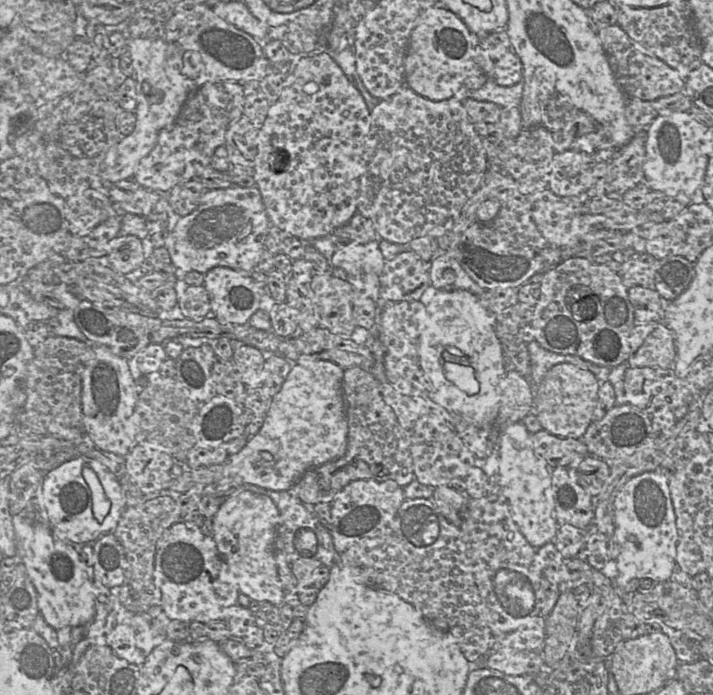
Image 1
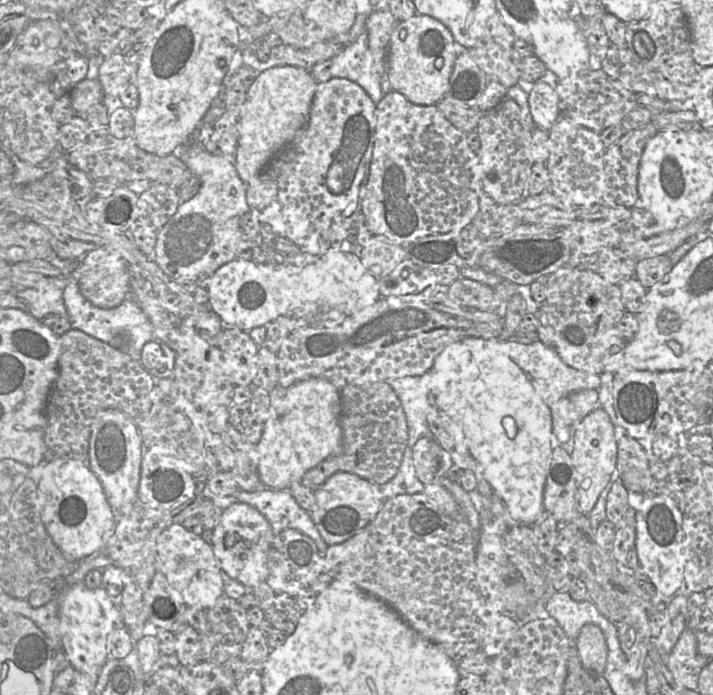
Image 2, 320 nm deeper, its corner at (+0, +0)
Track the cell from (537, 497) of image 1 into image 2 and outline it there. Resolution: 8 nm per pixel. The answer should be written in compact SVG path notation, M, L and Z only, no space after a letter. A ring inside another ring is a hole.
M465 337L461 340L453 342L448 345L439 354L432 367L424 374L419 376L406 376L391 378L386 381L398 396L403 407L407 425L408 425L408 444L403 454L403 458L396 475L387 483L380 486L383 499L390 499L403 494L416 494L424 492L425 486L417 477L413 463L413 447L416 442L428 433L428 414L431 411L431 404L429 403L428 395L433 393L435 395L435 407L440 415L445 419L446 430L450 434L462 434L464 443L470 455L476 460L483 478L491 485L495 493L504 501L513 519L522 522L526 525L532 526L534 522L541 515L544 510L543 494L546 482L547 470L551 461L552 451L556 445L567 444L572 438L574 427L570 425L570 406L567 397L576 391L586 389L599 389L601 385L600 375L587 373L567 365L560 358L553 347L549 347L537 340L530 344L522 344L513 339L500 338L481 338L481 337Z

